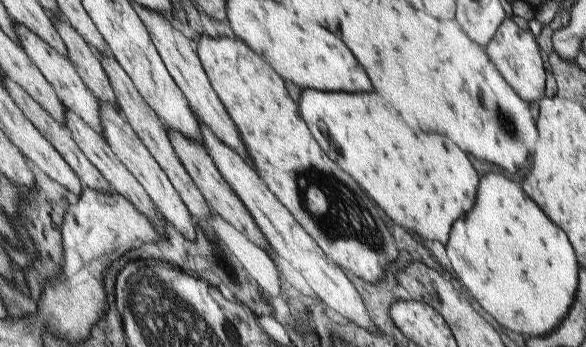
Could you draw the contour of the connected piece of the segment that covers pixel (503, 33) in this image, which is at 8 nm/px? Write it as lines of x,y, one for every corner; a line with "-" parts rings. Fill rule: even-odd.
508,17
504,20
493,41
487,46
491,49
491,57
495,57
495,65
503,69
503,77
515,85
515,91
524,102
539,101
545,96
545,74
541,51
531,31
524,31

